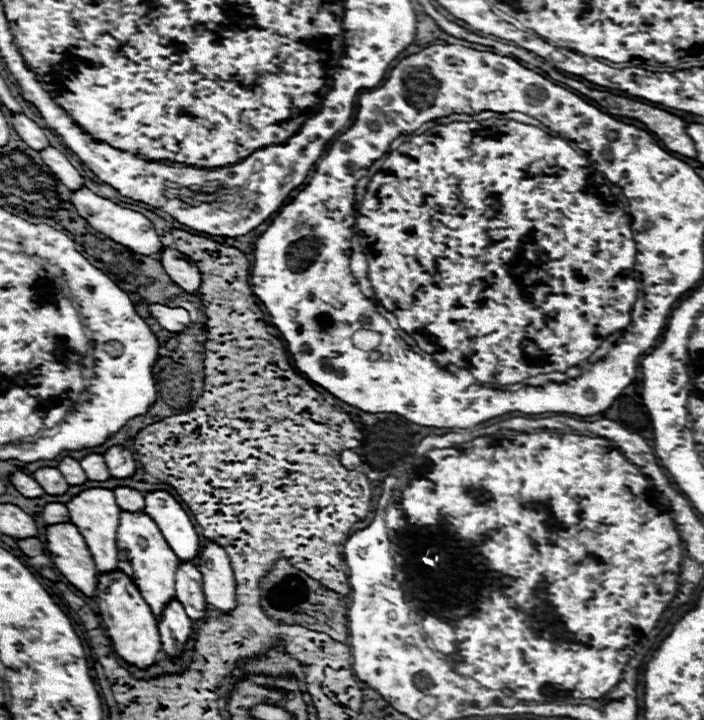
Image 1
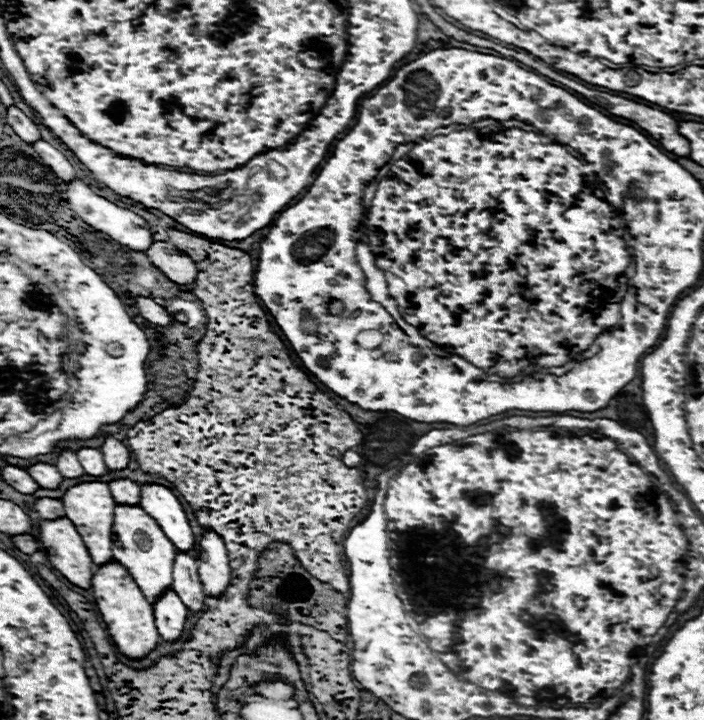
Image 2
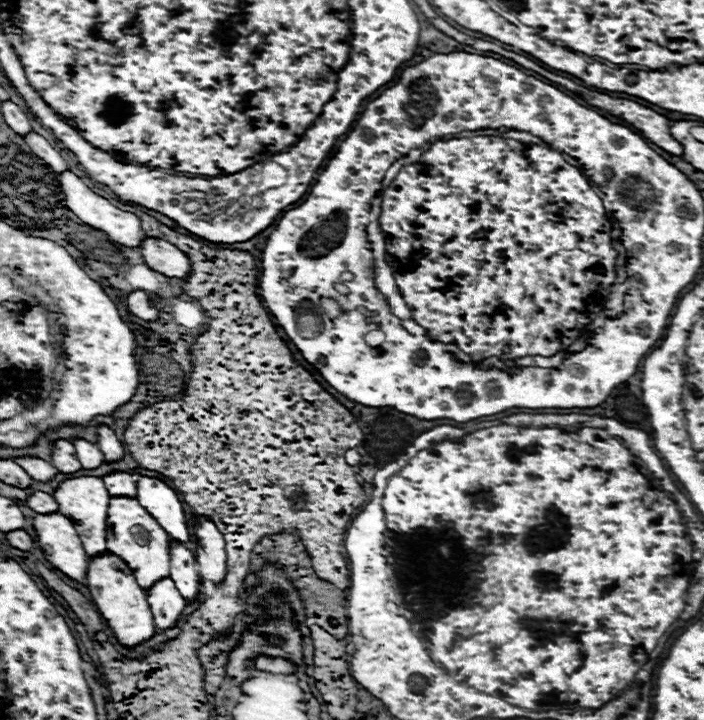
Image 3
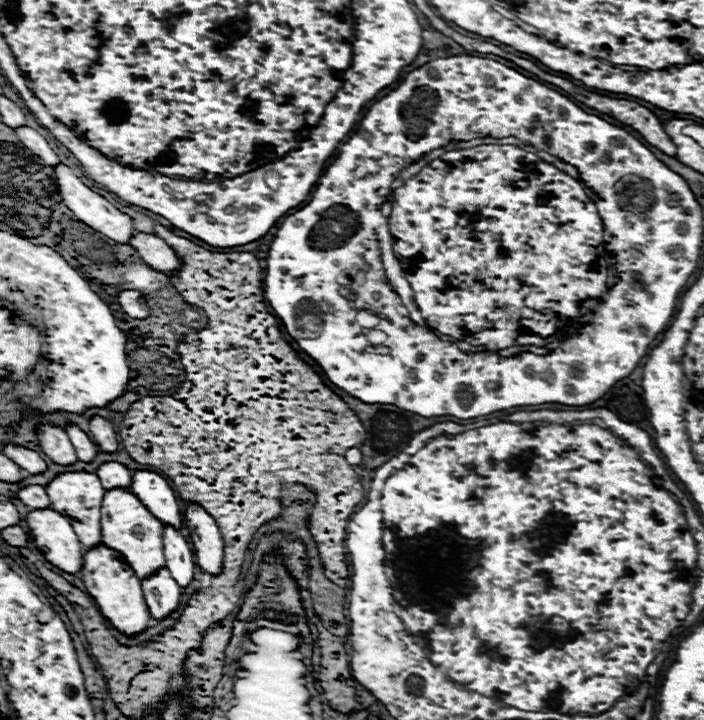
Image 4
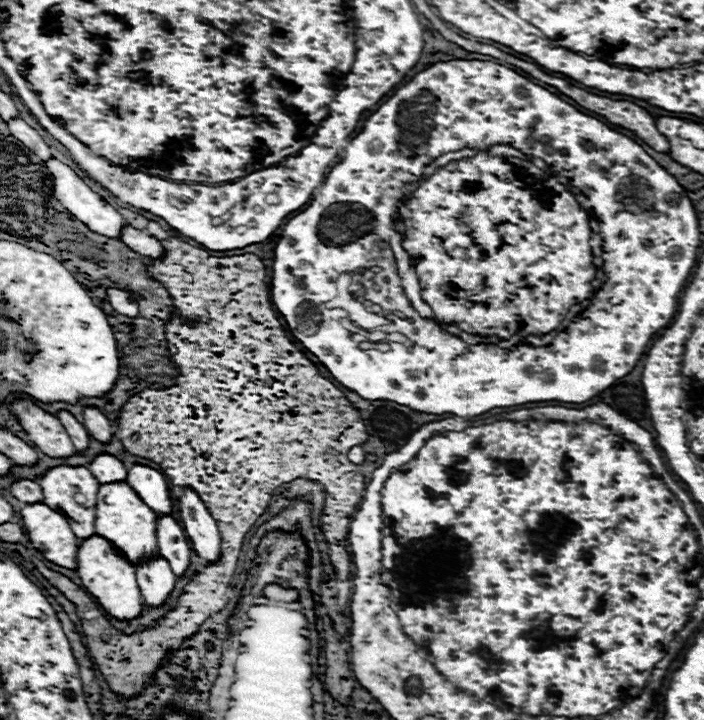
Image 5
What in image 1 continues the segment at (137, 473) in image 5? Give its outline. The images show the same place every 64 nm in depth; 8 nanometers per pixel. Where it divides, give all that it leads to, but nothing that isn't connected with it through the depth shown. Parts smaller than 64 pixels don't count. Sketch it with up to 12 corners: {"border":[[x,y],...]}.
{"border":[[164,490],[144,494],[174,554],[194,560],[200,540],[188,514]]}

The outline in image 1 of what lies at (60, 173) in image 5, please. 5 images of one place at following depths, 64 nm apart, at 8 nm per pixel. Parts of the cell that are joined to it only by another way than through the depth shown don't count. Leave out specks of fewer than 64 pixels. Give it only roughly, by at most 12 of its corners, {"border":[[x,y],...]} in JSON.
{"border":[[88,188],[70,202],[98,232],[136,254],[156,256],[162,242],[140,212]]}

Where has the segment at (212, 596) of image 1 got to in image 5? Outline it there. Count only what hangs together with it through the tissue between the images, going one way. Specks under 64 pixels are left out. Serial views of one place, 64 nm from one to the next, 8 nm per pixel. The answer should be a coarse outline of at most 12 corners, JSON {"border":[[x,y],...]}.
{"border":[[182,488],[178,514],[196,554],[214,562],[220,532],[206,504]]}

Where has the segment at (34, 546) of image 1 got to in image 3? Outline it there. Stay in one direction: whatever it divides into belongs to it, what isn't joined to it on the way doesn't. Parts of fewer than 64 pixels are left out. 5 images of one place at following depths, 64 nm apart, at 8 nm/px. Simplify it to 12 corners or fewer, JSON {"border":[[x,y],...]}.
{"border":[[24,530],[6,532],[6,540],[18,550],[30,550],[32,538]]}

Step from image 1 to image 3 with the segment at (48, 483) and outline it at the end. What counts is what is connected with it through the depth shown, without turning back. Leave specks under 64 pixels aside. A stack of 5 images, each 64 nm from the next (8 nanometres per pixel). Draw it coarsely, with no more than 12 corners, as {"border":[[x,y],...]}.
{"border":[[36,456],[14,458],[34,480],[50,480],[56,468]]}

